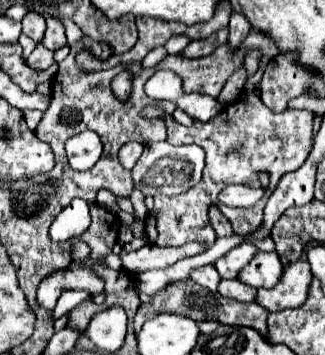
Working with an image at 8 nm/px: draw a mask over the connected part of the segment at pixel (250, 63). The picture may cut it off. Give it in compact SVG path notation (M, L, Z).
M251 50L245 57L245 68L248 75L253 75L259 67L261 53L258 50Z

